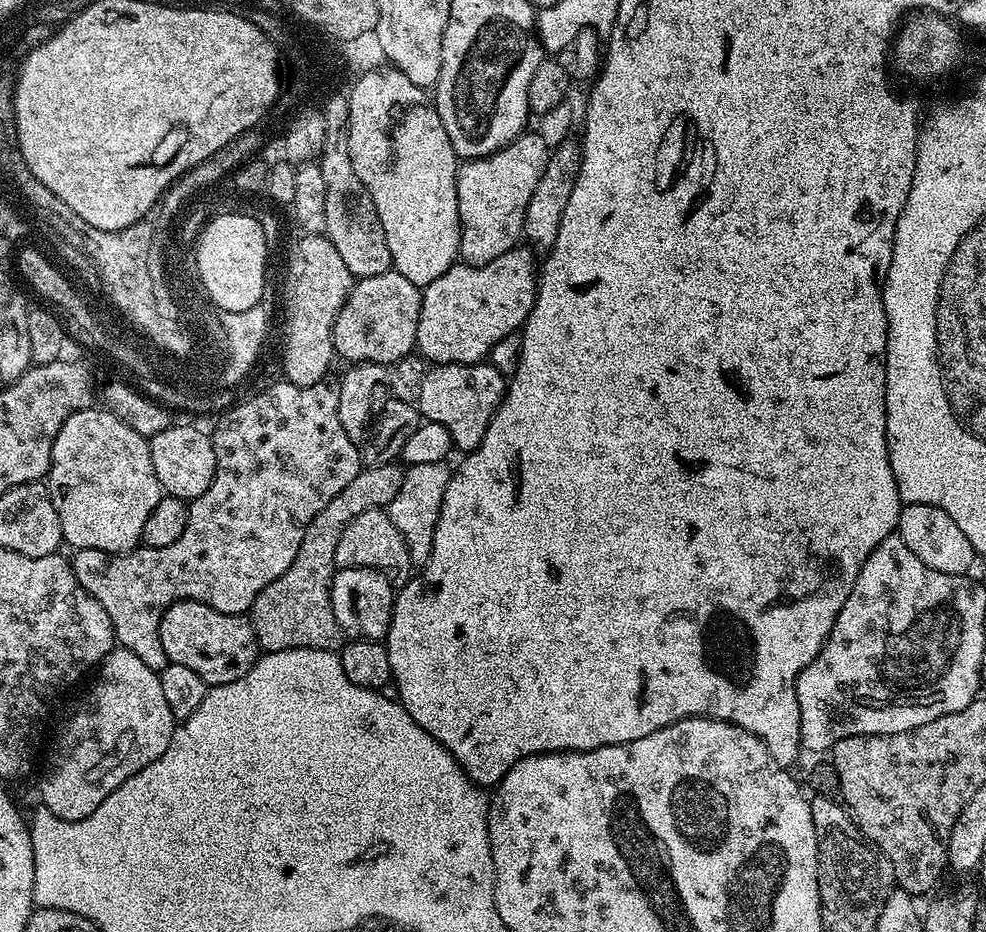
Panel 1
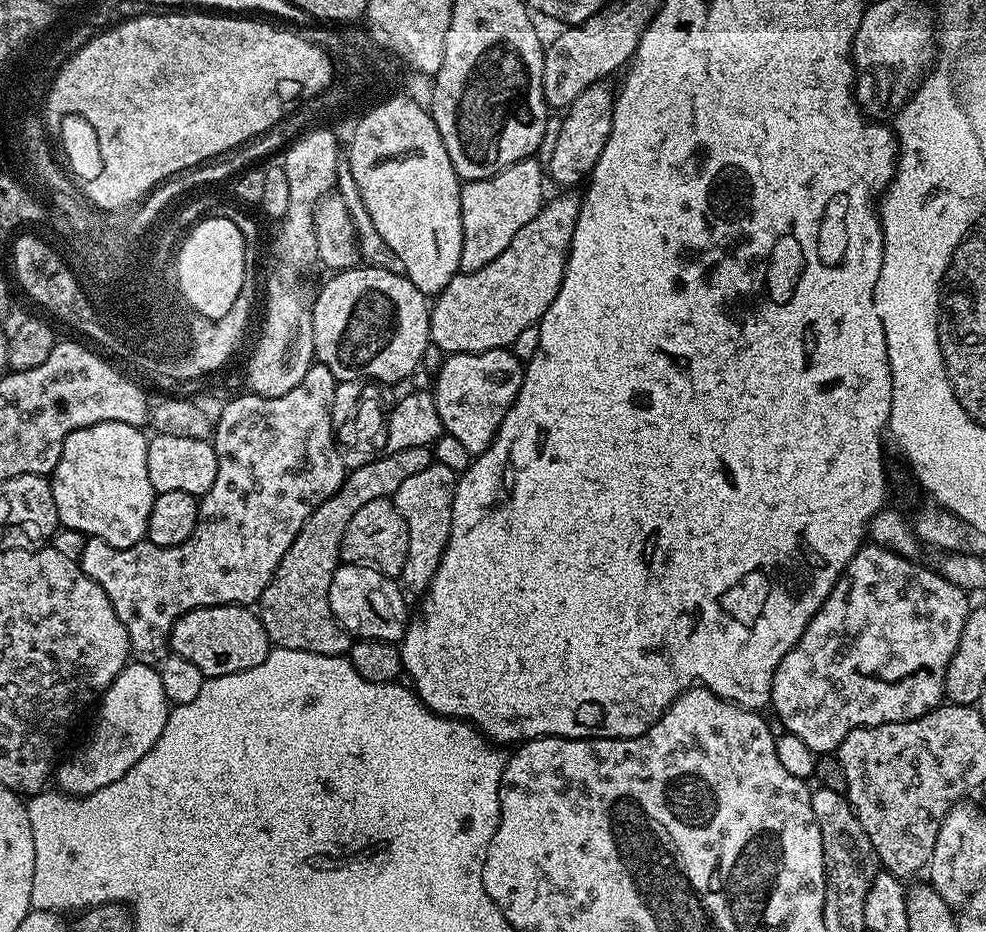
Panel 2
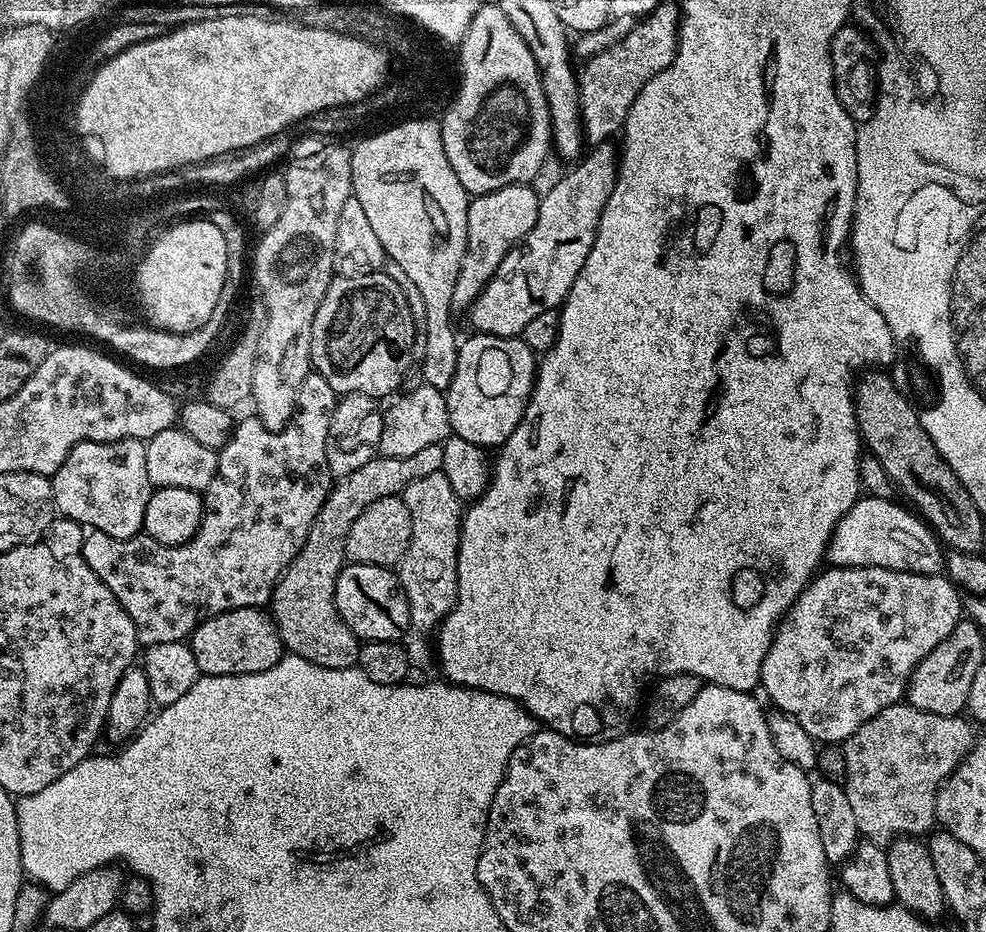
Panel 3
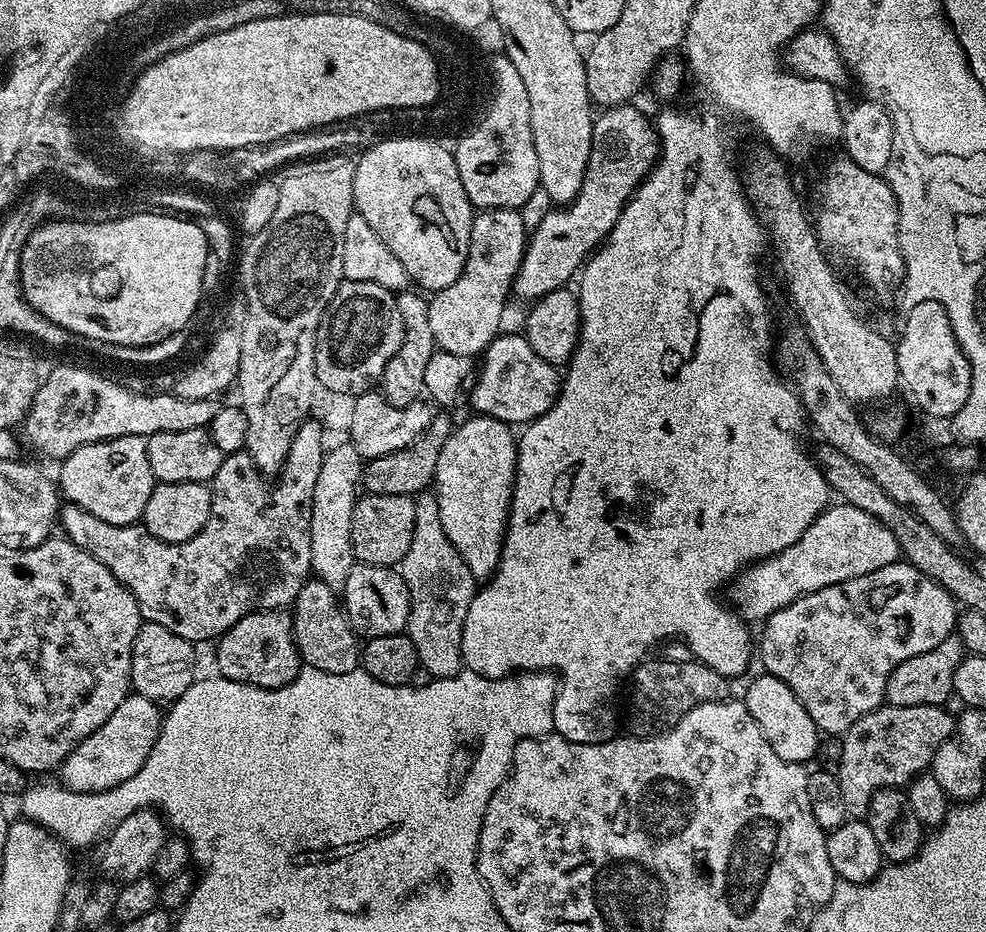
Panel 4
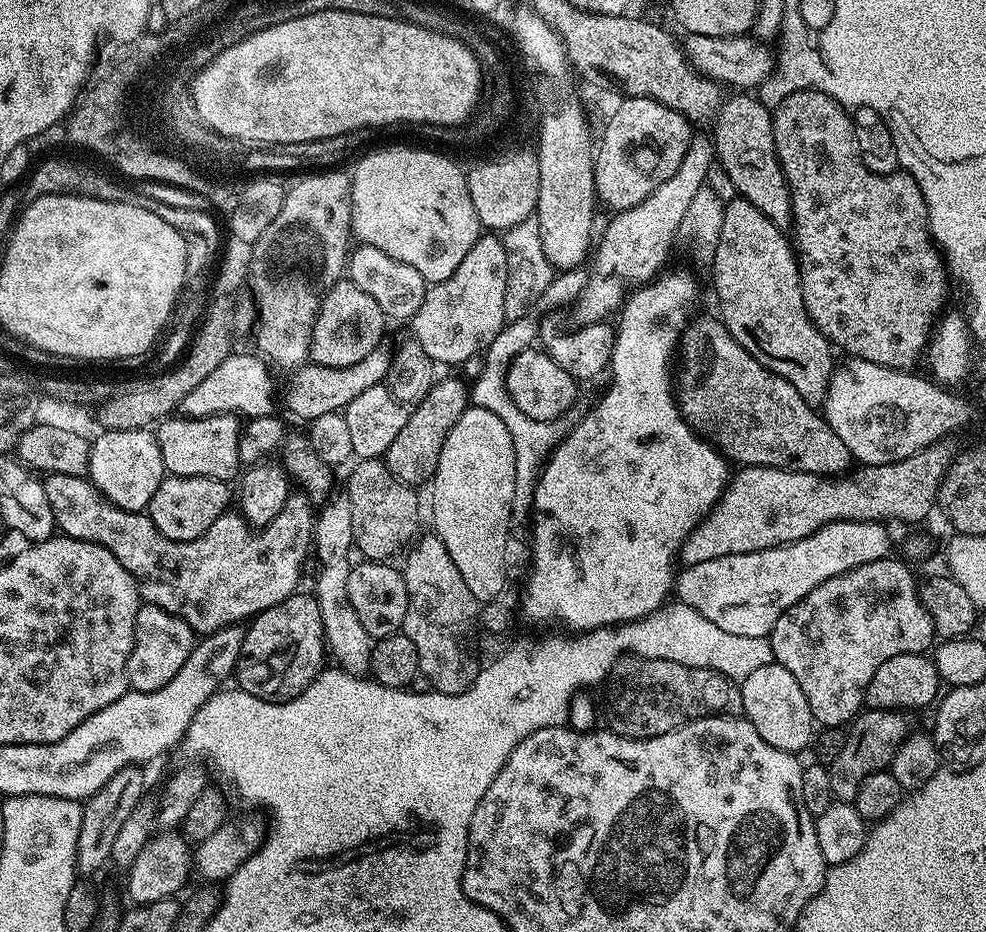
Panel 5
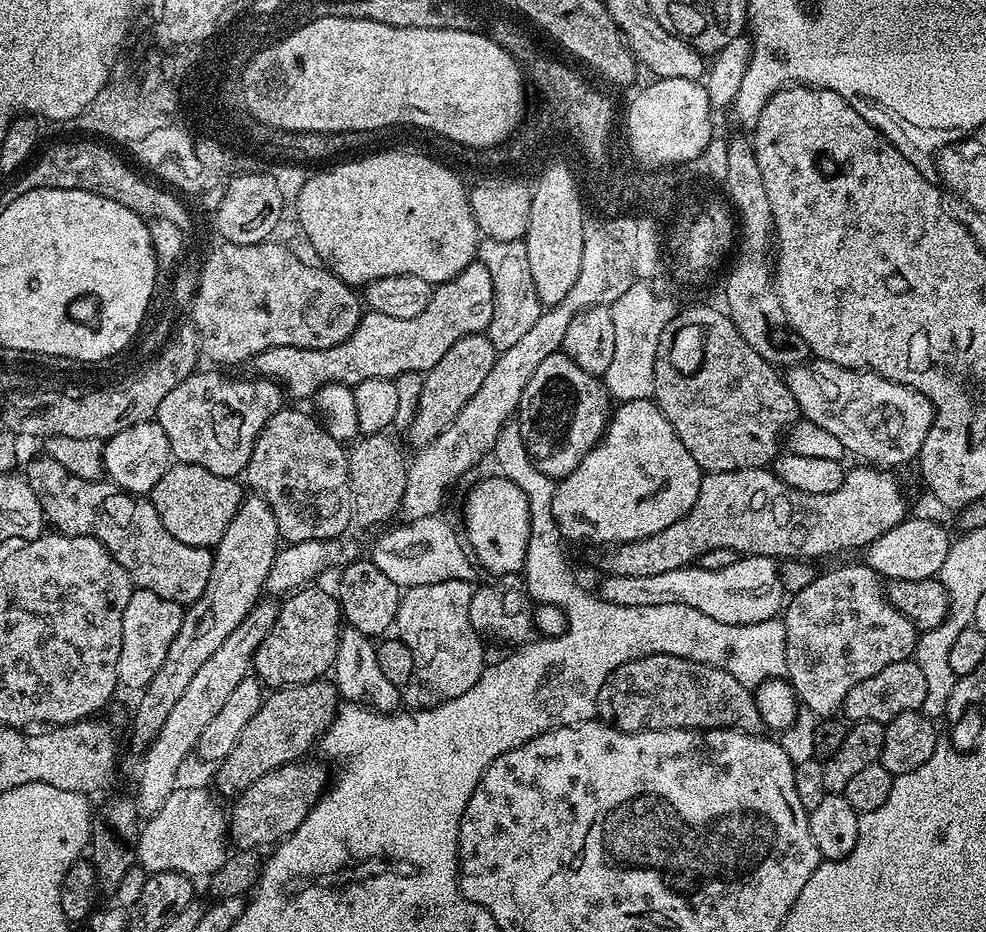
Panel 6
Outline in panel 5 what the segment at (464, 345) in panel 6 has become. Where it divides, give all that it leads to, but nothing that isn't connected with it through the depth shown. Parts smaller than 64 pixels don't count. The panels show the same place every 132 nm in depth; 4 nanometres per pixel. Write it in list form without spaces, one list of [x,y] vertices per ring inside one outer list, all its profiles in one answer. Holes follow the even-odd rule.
[[[452,376],[445,380],[444,377],[437,379],[430,394],[426,394],[426,398],[422,398],[422,402],[415,404],[409,411],[406,426],[402,426],[398,438],[394,438],[394,442],[390,442],[390,446],[384,451],[382,459],[390,474],[394,474],[394,478],[398,478],[398,482],[403,484],[427,485],[438,470],[439,455],[442,454],[447,435],[469,406],[470,388],[467,383],[463,384]]]

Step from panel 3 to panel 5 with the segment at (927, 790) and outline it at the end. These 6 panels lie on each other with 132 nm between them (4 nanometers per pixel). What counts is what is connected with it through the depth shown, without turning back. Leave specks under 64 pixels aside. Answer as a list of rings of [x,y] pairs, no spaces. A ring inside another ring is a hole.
[[[874,708],[861,711],[860,715],[852,721],[847,729],[846,746],[842,746],[838,758],[834,758],[827,765],[830,790],[837,801],[855,801],[858,786],[862,786],[862,782],[870,778],[870,774],[883,772],[891,765],[898,746],[902,746],[902,742],[910,734],[908,720],[904,716],[907,715],[903,711],[891,712]]]

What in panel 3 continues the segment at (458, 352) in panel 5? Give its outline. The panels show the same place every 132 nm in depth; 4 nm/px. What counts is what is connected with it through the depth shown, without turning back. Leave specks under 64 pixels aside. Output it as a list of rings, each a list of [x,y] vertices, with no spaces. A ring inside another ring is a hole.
[[[531,183],[502,186],[502,190],[472,196],[468,201],[466,214],[466,254],[458,270],[458,282],[454,282],[453,309],[467,310],[484,292],[484,288],[494,278],[502,258],[521,240],[527,240],[534,222],[538,222],[540,197],[535,194]]]

